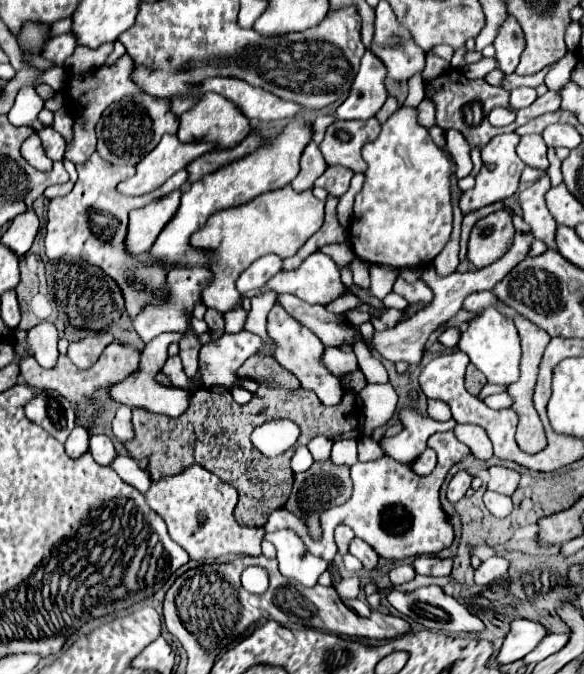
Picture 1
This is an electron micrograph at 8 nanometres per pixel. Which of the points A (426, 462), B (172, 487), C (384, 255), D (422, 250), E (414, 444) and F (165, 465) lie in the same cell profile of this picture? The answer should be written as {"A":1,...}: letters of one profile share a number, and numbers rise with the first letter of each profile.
{"A":1,"B":2,"C":3,"D":3,"E":4,"F":5}

